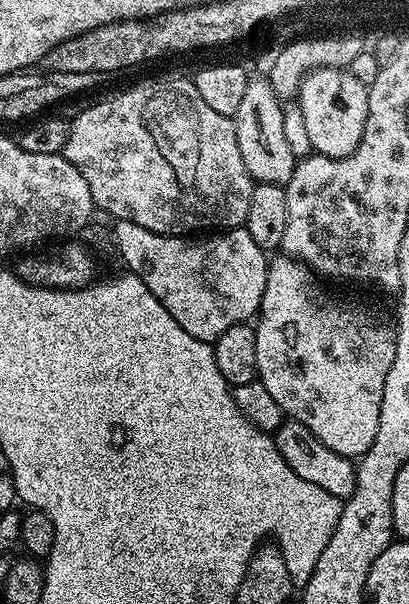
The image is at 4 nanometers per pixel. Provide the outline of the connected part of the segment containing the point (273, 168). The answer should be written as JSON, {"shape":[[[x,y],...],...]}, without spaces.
{"shape":[[[266,78],[249,79],[242,102],[235,114],[236,137],[238,150],[242,150],[242,162],[246,162],[246,170],[252,175],[256,184],[279,184],[290,182],[290,174],[294,174],[297,153],[292,153],[292,144],[288,141],[288,128],[284,125],[284,108],[277,94]]]}

